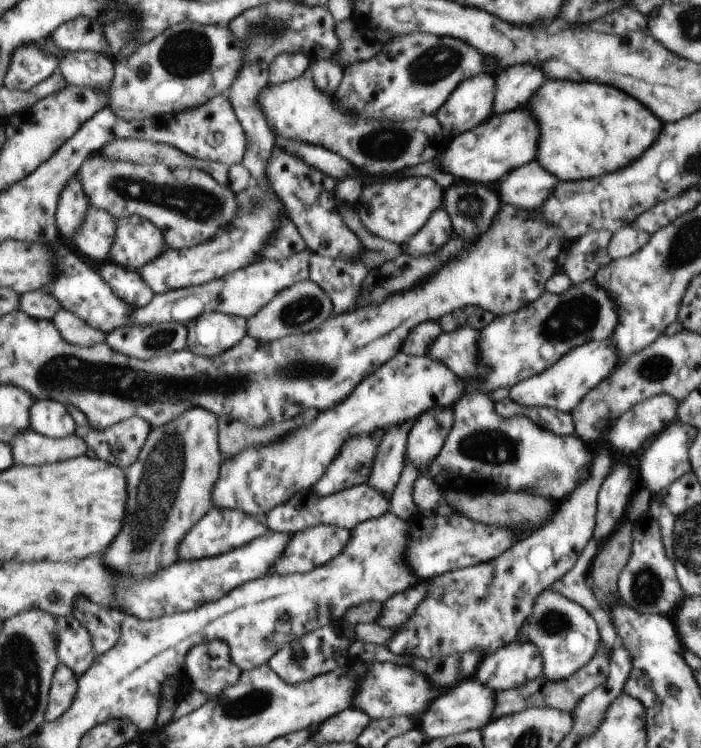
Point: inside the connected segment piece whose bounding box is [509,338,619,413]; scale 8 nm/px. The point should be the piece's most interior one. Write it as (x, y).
(563, 386)

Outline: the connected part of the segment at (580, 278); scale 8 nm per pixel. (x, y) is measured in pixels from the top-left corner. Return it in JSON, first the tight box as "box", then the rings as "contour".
{"box":[563,231,612,284],"contour":[[[590,231],[573,241],[563,268],[573,284],[593,279],[602,266],[612,262],[608,254],[608,243],[612,235],[608,231]]]}

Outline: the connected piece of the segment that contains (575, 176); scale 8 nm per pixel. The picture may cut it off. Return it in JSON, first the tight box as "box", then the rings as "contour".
{"box":[526,80,662,180],"contour":[[[548,80],[544,82],[536,94],[530,98],[530,102],[526,104],[530,114],[534,116],[534,120],[538,120],[538,130],[540,130],[540,136],[537,136],[538,142],[536,143],[536,162],[546,170],[550,172],[552,176],[556,176],[558,180],[584,180],[584,178],[594,178],[594,176],[600,176],[600,174],[608,174],[608,172],[614,172],[622,166],[626,166],[628,162],[632,162],[634,158],[638,158],[658,136],[662,124],[658,122],[658,118],[654,118],[654,114],[644,108],[638,100],[630,98],[628,94],[612,88],[612,86],[602,86],[602,84],[590,84],[590,82],[572,82],[572,80]]]}

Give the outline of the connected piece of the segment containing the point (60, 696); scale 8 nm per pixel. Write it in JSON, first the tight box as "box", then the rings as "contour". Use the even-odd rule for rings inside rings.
{"box":[47,662,81,722],"contour":[[[61,662],[59,670],[56,671],[55,682],[51,690],[47,722],[56,722],[56,720],[62,719],[72,708],[80,690],[81,679],[68,664]]]}

